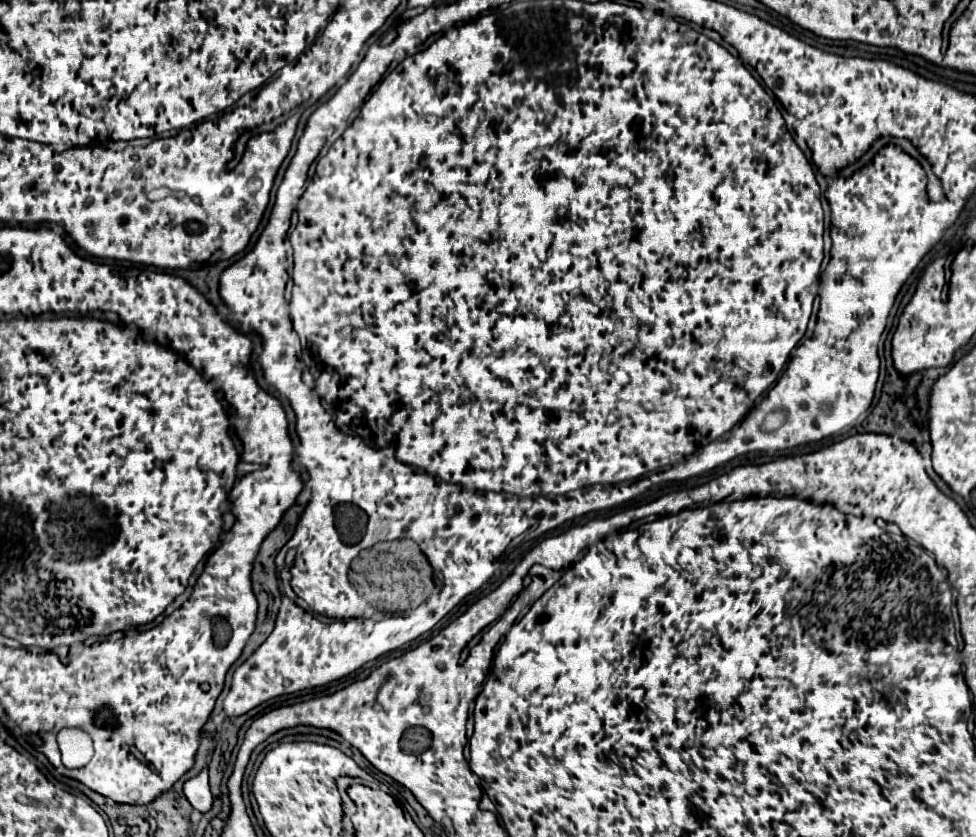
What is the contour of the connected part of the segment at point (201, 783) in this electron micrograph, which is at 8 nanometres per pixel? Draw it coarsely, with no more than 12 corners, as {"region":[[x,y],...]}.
{"region":[[207,767],[185,781],[189,803],[205,813],[213,797],[207,783]]}

